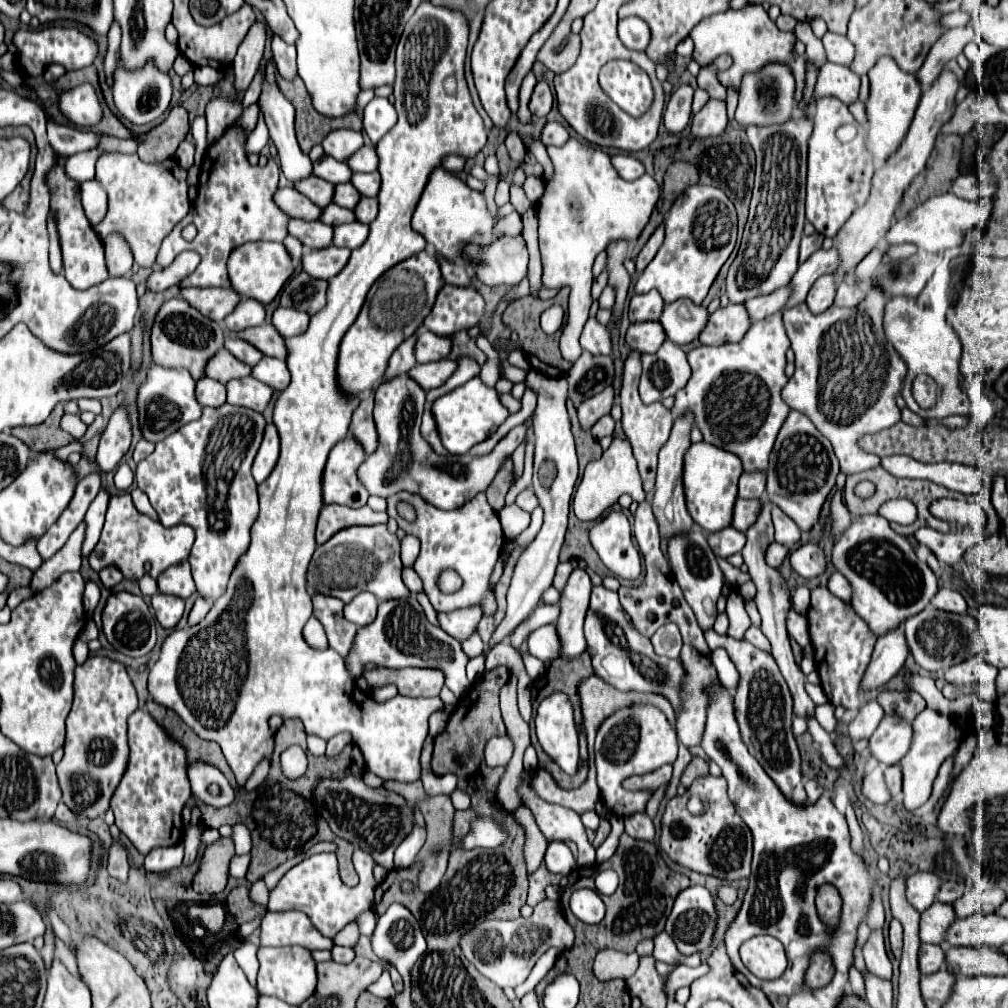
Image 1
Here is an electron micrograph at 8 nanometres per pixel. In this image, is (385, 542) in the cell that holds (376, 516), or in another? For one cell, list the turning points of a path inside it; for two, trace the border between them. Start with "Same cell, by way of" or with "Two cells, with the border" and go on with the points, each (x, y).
Two cells, with the border (316, 546), (326, 543), (337, 531), (345, 527), (387, 524)

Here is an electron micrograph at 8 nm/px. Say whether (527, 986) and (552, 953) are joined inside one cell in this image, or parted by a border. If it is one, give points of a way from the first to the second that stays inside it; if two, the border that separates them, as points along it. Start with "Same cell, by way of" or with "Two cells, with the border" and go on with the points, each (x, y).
Same cell, by way of (540, 970)

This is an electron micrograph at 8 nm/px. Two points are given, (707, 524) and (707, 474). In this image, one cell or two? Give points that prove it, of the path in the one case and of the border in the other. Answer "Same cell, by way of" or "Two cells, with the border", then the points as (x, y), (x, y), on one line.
Same cell, by way of (713, 499)

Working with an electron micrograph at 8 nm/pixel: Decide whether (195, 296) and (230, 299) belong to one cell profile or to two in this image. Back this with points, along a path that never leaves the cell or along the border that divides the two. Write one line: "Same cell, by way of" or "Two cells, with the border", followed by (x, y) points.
Same cell, by way of (212, 296)

